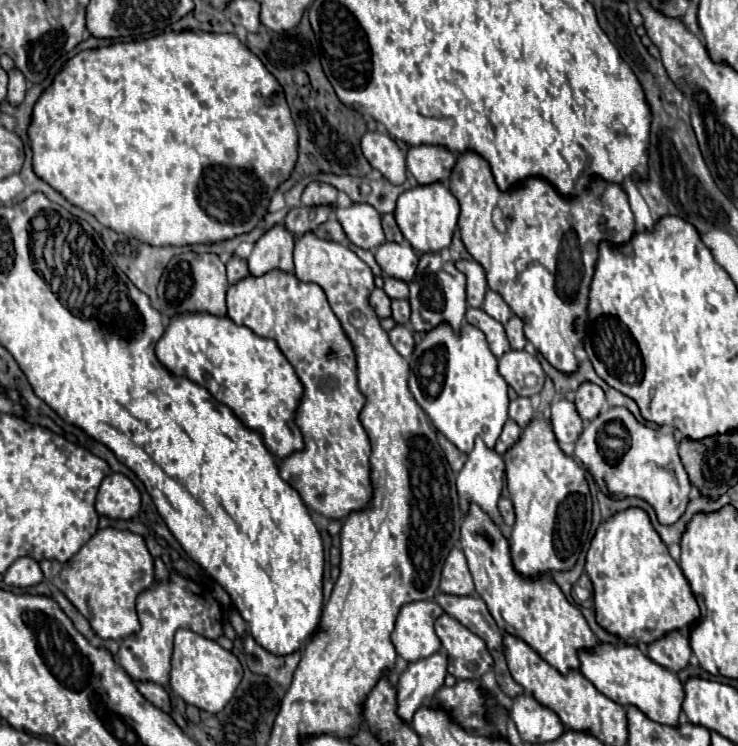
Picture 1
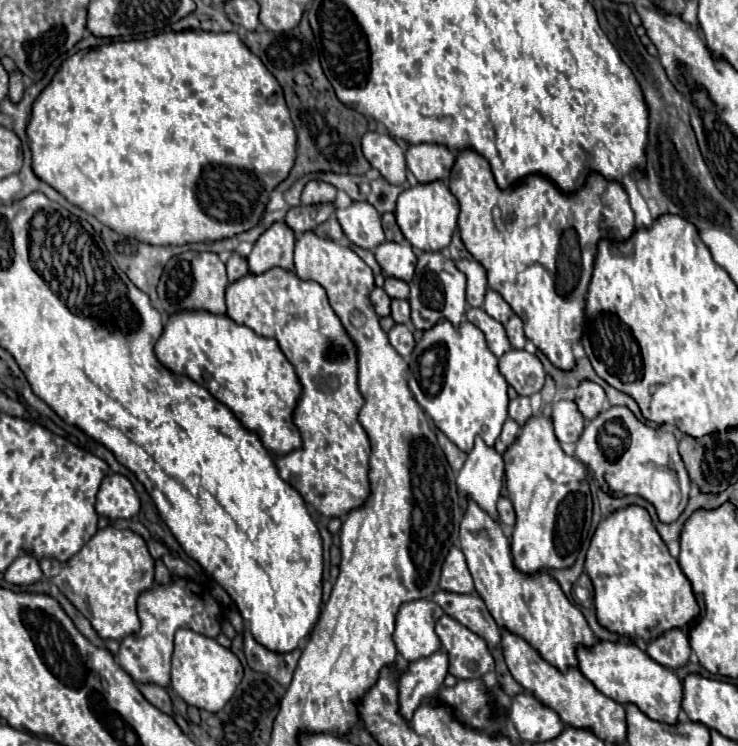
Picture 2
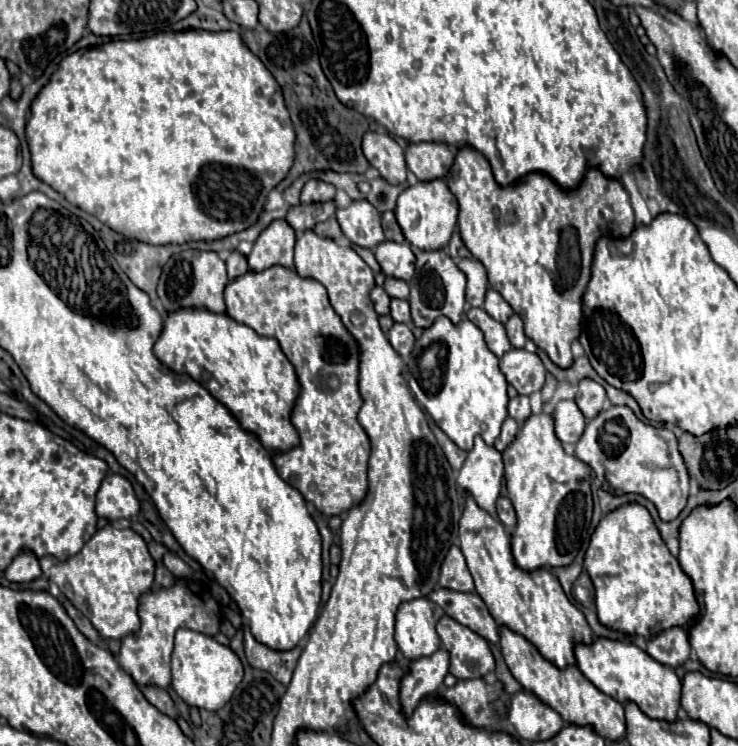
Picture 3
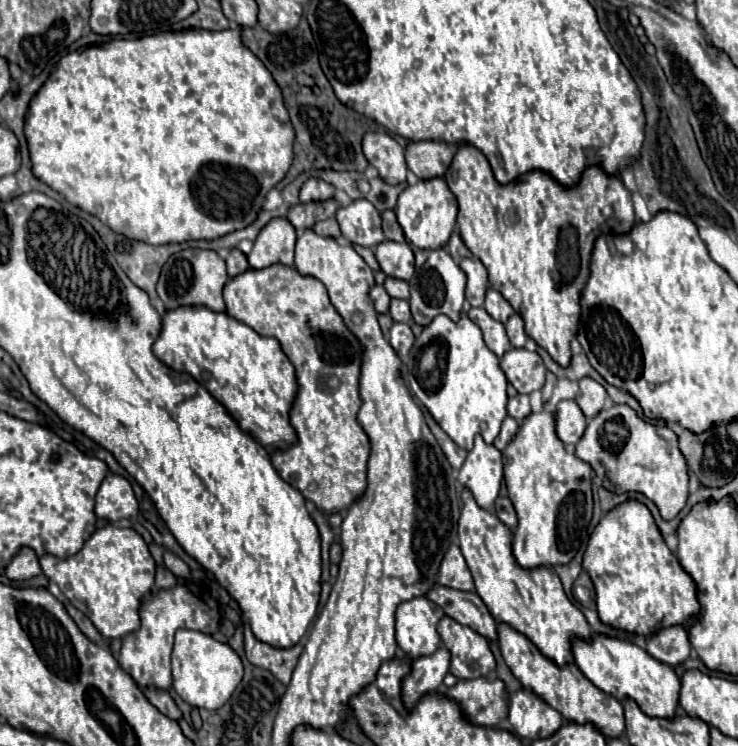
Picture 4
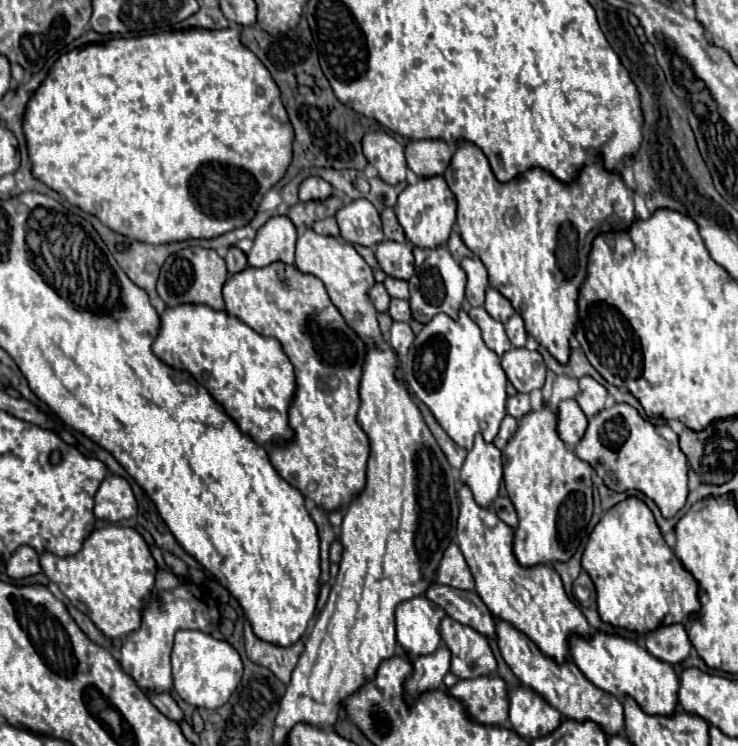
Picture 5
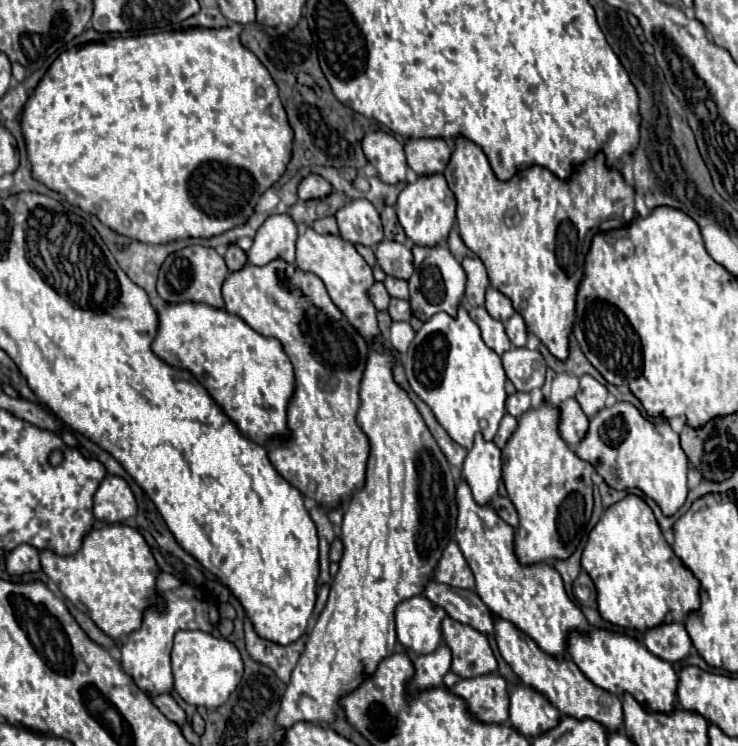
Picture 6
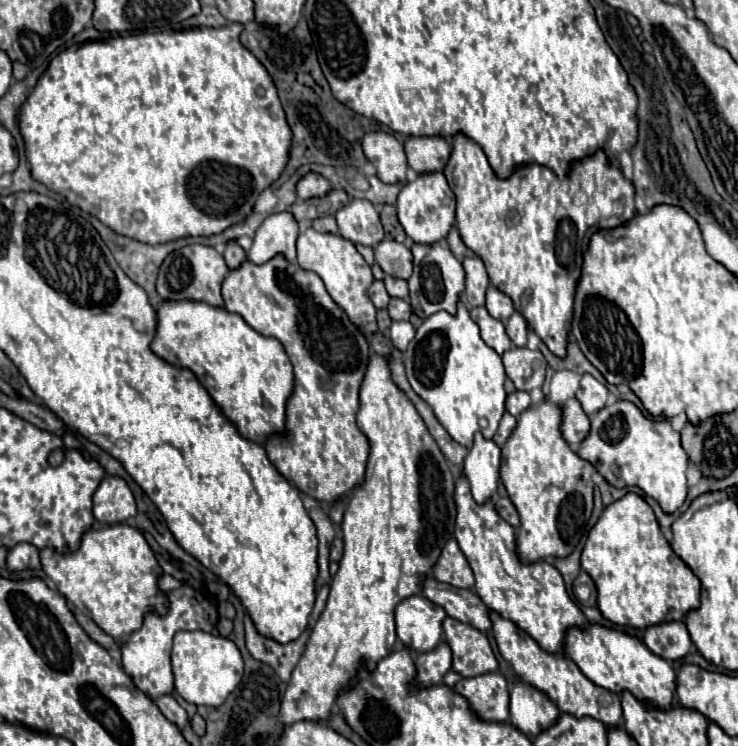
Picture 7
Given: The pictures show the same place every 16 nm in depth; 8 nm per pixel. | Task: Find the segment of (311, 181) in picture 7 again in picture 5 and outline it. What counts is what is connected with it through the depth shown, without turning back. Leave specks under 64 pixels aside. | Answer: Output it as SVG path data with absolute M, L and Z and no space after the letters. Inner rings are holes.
M308 176L298 188L298 196L300 196L302 202L324 200L324 198L328 198L332 194L334 194L334 188L320 176Z

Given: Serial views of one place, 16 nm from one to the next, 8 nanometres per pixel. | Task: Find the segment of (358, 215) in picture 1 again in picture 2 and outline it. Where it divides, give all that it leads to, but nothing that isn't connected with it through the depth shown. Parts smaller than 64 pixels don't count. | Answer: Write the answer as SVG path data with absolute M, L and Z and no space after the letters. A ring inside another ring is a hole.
M352 202L344 210L338 208L336 218L342 226L344 236L352 244L356 244L360 248L374 250L378 244L384 242L384 232L380 226L380 214L376 212L376 208L372 208L372 204Z

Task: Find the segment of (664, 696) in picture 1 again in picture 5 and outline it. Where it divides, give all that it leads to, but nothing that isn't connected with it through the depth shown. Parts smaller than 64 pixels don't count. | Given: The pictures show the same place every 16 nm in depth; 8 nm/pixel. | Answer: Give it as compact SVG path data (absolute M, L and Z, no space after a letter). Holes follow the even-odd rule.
M592 630L588 634L588 640L580 640L580 636L572 636L572 644L568 646L568 652L574 664L582 670L582 674L592 684L606 690L608 694L614 694L616 698L630 694L648 714L664 714L664 716L674 714L678 700L678 684L680 684L674 668L668 662L656 660L656 656L652 656L636 640L620 634Z

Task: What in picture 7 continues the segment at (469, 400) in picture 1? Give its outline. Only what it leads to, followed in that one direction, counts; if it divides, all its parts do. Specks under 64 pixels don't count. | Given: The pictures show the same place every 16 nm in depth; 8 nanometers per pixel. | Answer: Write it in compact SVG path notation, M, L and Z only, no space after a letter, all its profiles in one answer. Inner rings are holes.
M462 300L456 314L436 312L428 316L428 320L422 320L404 356L410 386L426 404L430 404L440 424L456 442L472 448L474 432L482 430L486 438L494 436L498 422L506 410L506 374L502 358L484 344L478 324L470 318L470 312ZM480 418L486 418L484 428L480 428Z

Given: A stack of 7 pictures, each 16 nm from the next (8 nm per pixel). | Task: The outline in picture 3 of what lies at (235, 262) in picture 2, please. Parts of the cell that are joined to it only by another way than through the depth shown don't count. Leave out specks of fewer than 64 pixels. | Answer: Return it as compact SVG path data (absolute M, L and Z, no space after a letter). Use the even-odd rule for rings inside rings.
M232 250L228 260L226 260L226 266L228 266L228 278L234 280L242 274L248 272L248 262L246 262L246 256L242 256L238 250Z

